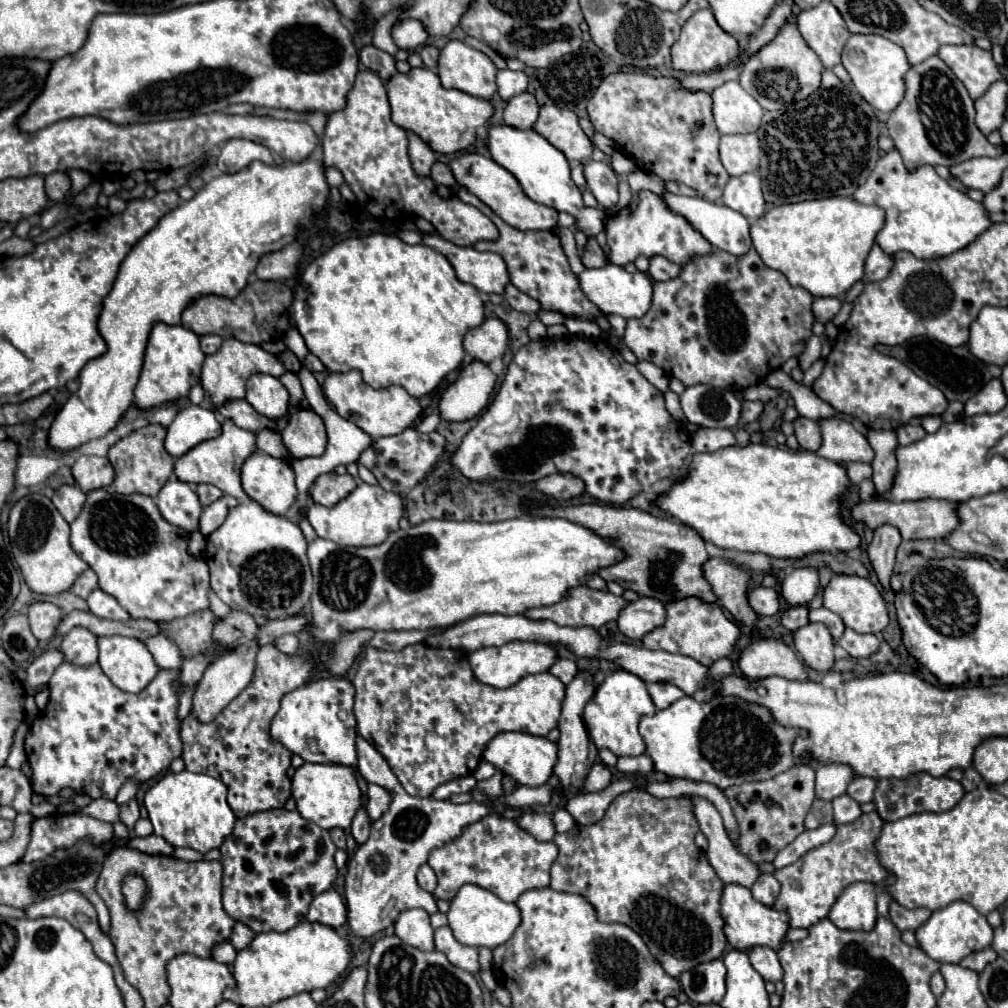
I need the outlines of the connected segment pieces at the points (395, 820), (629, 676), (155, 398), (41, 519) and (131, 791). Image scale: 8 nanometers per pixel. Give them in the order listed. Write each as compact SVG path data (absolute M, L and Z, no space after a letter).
M360 734L356 738L358 746L358 770L370 784L380 784L392 794L392 804L388 812L372 824L370 838L358 846L354 858L348 862L348 874L344 882L346 896L346 926L350 934L360 938L370 938L394 924L402 910L424 908L428 914L436 912L436 900L430 892L424 892L416 882L416 872L428 862L434 848L446 846L448 842L460 838L468 824L482 820L492 814L492 808L482 802L452 804L448 800L430 800L410 796L392 774L386 758L376 750L376 746L364 740Z
M616 670L596 688L594 698L586 704L584 722L598 750L608 748L616 756L638 756L638 754L644 754L646 750L646 744L638 732L638 722L644 714L654 714L654 712L656 712L656 706L648 696L644 680L640 680L632 672Z
M156 322L150 332L138 384L134 388L136 406L152 408L162 402L174 402L180 396L186 396L190 388L200 380L202 364L204 364L204 354L200 350L200 340L192 330L184 328L182 324L168 326L164 322Z
M28 494L18 500L10 510L8 536L16 564L20 566L24 580L32 592L38 594L60 594L70 590L76 576L88 568L88 564L70 548L70 526L54 508L48 496Z
M126 780L126 782L122 784L118 796L116 796L116 802L118 802L118 804L124 804L124 802L132 800L132 798L136 796L136 790L138 790L138 782L136 782L136 780Z

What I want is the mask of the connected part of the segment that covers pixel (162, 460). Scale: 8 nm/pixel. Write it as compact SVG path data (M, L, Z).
M148 424L118 440L108 452L108 460L114 466L116 478L106 490L116 494L146 494L154 498L160 492L160 488L168 482L174 468L174 458L164 448L164 436L166 436L164 426Z

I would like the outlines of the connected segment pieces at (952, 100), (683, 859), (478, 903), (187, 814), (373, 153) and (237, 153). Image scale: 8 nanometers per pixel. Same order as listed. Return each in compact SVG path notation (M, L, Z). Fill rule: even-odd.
M930 56L922 64L912 66L904 76L904 84L906 84L906 94L904 94L902 102L896 106L896 110L890 114L886 124L888 124L890 138L894 140L898 152L902 154L902 160L908 168L918 166L918 164L952 166L952 164L958 164L958 162L964 162L964 160L970 160L976 156L1000 156L1000 154L1004 154L1002 146L992 146L986 140L986 136L976 128L974 104L972 104L972 98L968 96L968 90L938 56Z
M630 790L612 800L602 820L596 824L576 824L572 830L554 836L560 854L552 866L550 888L584 896L602 922L620 922L630 926L648 946L662 968L678 978L678 974L696 964L720 958L726 948L718 900L724 882L708 864L706 854L694 844L698 832L694 804L690 798L656 798L646 790Z
M464 884L450 900L448 926L452 928L452 934L460 944L496 948L512 938L518 924L520 924L520 910L516 904L504 902L490 890L480 888L476 884Z
M182 770L178 774L164 774L144 796L154 834L168 840L172 846L186 846L198 852L220 848L220 844L232 834L236 816L226 802L226 786L208 776Z
M370 70L366 72L358 72L356 76L356 84L348 94L348 104L344 110L334 112L328 118L326 124L326 134L322 138L322 162L326 168L336 168L342 172L346 184L352 188L352 192L358 198L360 208L368 210L374 218L384 218L386 220L396 220L402 218L406 214L412 216L422 216L426 218L442 238L446 238L448 242L456 244L456 246L472 246L478 240L496 240L498 238L498 228L474 206L460 202L456 196L442 200L436 192L434 192L434 184L430 178L418 178L412 172L410 160L408 160L408 136L406 130L396 126L390 120L390 104L388 104L388 96L386 96L386 88L384 82Z
M232 138L232 140L226 140L222 144L216 166L220 172L238 172L254 160L260 160L268 166L276 166L276 158L266 146L260 146L252 140Z

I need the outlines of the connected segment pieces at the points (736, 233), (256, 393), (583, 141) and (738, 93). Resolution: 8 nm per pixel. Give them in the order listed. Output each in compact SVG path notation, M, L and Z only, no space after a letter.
M664 192L662 200L664 200L664 204L666 204L666 208L670 212L676 212L676 214L684 216L714 248L726 250L726 252L730 252L734 256L742 256L742 254L746 254L750 250L752 240L750 240L750 234L748 234L748 220L740 212L736 212L736 210L724 206L724 204L708 202L704 198L680 196L680 194L672 194L672 192Z
M252 374L246 386L246 402L258 414L276 420L288 414L290 394L278 378L270 374Z
M542 106L534 130L554 144L568 160L586 162L592 156L592 142L578 124L578 116L568 108Z
M736 80L712 90L712 112L720 134L756 132L764 114L762 106Z

